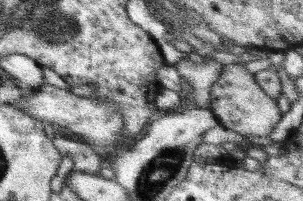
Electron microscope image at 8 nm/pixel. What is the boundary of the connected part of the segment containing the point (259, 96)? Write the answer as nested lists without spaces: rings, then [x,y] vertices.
[[[244,63],[224,65],[217,81],[211,86],[210,96],[210,111],[218,123],[241,135],[267,136],[283,114],[277,101],[259,87],[255,76],[245,68]]]

